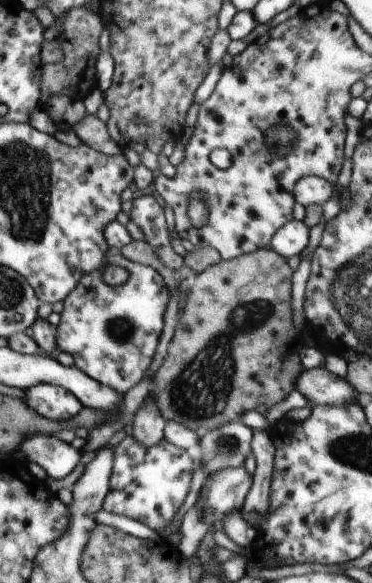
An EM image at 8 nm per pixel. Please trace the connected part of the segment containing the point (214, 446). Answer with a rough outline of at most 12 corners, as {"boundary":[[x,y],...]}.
{"boundary":[[233,421],[201,431],[207,476],[242,466],[252,429]]}

